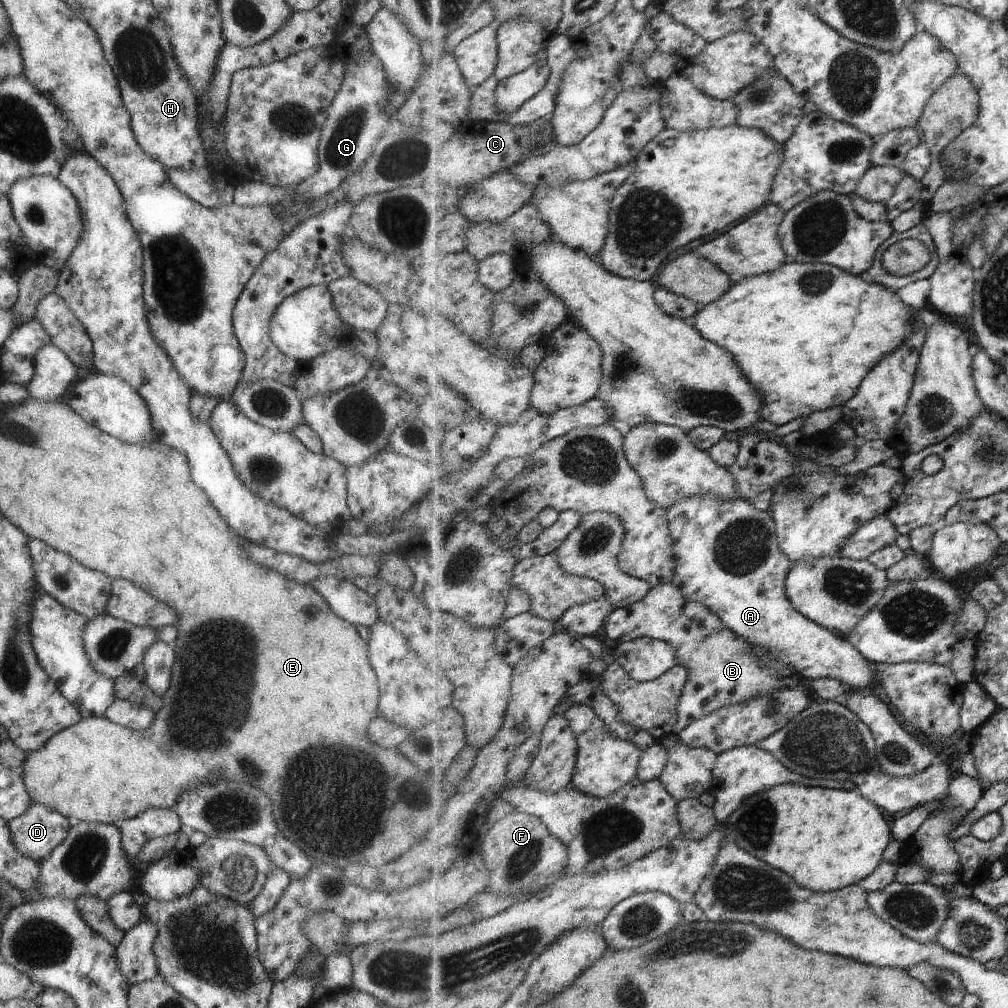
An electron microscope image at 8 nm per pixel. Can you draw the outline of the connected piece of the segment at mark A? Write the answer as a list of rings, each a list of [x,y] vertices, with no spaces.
[[[689,497],[674,504],[670,509],[667,509],[668,523],[670,532],[672,533],[674,560],[676,564],[676,575],[671,581],[677,585],[677,588],[684,592],[684,595],[693,602],[705,605],[709,610],[717,613],[720,619],[728,626],[738,637],[745,639],[750,645],[764,649],[770,653],[777,661],[785,663],[791,667],[795,675],[800,678],[810,678],[812,680],[820,678],[839,679],[848,686],[849,691],[857,690],[859,688],[867,688],[873,680],[876,680],[876,670],[872,668],[873,663],[866,659],[860,650],[857,650],[849,641],[841,638],[841,636],[831,632],[829,629],[817,624],[809,617],[802,615],[796,607],[792,604],[792,600],[788,597],[786,591],[787,577],[790,568],[794,565],[792,560],[781,550],[778,543],[778,536],[776,533],[776,520],[773,518],[771,512],[763,511],[761,507],[756,507],[755,504],[749,503],[747,499],[737,499],[733,501],[723,501],[715,497]]]

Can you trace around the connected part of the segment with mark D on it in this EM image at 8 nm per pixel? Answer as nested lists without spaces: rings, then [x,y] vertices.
[[[31,803],[18,817],[8,820],[10,841],[23,856],[41,862],[67,834],[73,821],[39,803]]]

